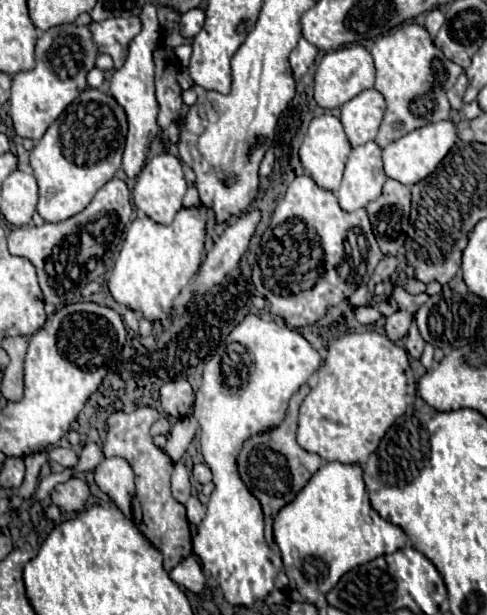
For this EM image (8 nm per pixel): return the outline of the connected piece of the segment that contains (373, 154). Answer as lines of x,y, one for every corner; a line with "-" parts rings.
368,142
352,150
346,162
342,186
338,190
338,202
342,210
354,212
380,196
386,180
380,154
382,150
376,142

